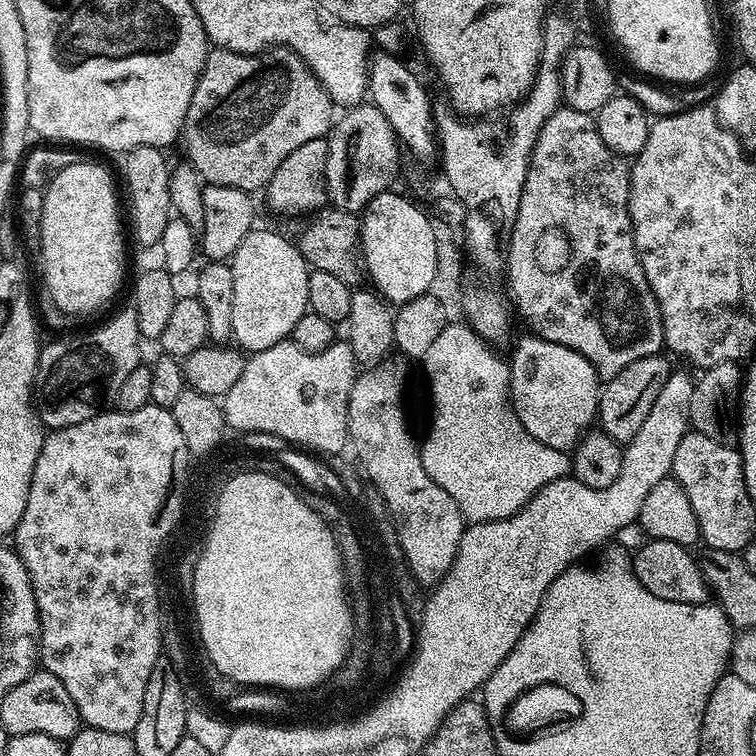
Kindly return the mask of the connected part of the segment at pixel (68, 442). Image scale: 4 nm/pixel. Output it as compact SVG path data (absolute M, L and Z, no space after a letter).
M148 403L142 410L105 410L94 418L86 418L86 422L78 422L78 426L53 428L42 442L42 450L38 454L38 462L34 462L34 478L30 482L30 498L26 502L26 510L22 510L22 518L14 533L14 551L26 566L28 577L32 583L32 593L36 599L36 609L40 615L40 634L38 637L38 660L43 671L57 676L66 686L70 698L74 698L74 706L78 710L81 721L87 727L98 730L114 730L114 734L135 732L138 718L142 714L146 682L150 678L150 670L154 670L156 661L161 659L160 644L162 637L157 633L156 598L152 586L152 557L161 536L173 527L177 521L181 504L181 481L184 476L184 441L182 430L178 424L164 414L164 408Z

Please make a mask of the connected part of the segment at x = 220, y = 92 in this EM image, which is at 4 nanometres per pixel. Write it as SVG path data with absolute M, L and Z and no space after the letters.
M279 46L259 54L231 52L213 47L209 51L198 86L190 98L182 129L182 145L188 151L187 163L196 168L205 185L230 186L249 194L263 189L274 170L282 166L288 155L306 142L323 140L334 127L334 105L328 91L298 58L298 54Z

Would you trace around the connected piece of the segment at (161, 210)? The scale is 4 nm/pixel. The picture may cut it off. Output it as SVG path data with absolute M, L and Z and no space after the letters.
M143 144L142 146L138 146L137 148L130 148L127 152L123 153L122 159L124 160L120 164L120 172L124 175L124 184L128 187L128 208L126 204L126 212L132 215L132 236L137 240L138 243L141 244L144 248L152 248L155 249L157 245L160 243L160 239L162 238L163 232L166 231L166 222L170 219L173 219L174 213L173 208L171 206L170 200L170 163L168 164L168 160L164 157L165 153L161 151L159 148L155 148L154 146L146 146Z

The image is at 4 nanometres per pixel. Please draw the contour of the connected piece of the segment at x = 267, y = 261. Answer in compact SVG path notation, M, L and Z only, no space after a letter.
M253 227L246 238L242 238L242 246L238 246L230 261L234 274L232 340L248 354L285 343L298 318L309 311L306 286L310 265L293 241L291 244L286 237L260 227Z

